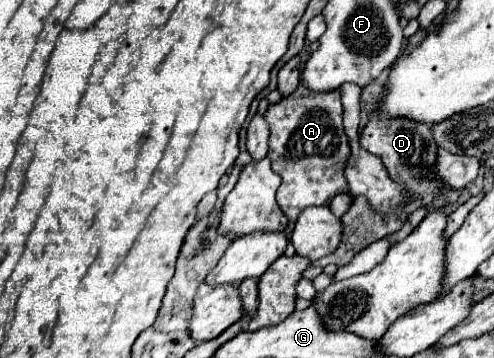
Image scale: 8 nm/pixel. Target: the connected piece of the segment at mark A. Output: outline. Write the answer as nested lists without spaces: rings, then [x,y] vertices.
[[[300,85],[290,97],[270,105],[264,119],[270,127],[268,157],[272,159],[272,171],[282,177],[276,203],[288,217],[286,231],[290,237],[300,211],[310,205],[328,205],[334,195],[348,193],[344,167],[350,157],[350,145],[342,127],[340,91],[312,93]]]

